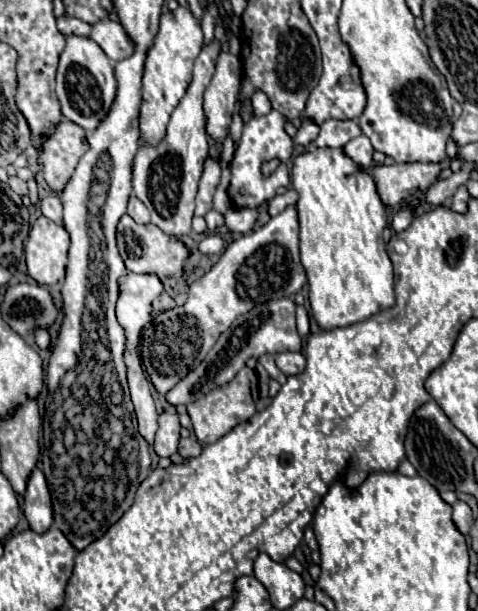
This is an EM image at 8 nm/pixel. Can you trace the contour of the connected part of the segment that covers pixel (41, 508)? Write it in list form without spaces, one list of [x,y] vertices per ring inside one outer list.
[[[33,469],[29,475],[27,489],[23,495],[23,513],[31,529],[37,533],[43,533],[53,525],[51,497],[49,497],[49,489],[41,469]]]

